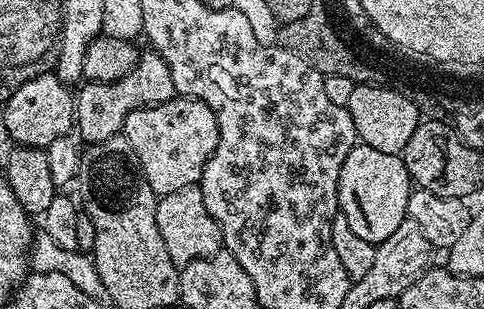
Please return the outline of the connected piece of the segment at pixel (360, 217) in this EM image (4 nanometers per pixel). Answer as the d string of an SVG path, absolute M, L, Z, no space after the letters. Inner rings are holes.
M358 142L347 154L343 170L339 170L337 207L339 215L347 218L347 226L371 245L382 244L408 217L411 179L404 159L398 154L383 154Z

